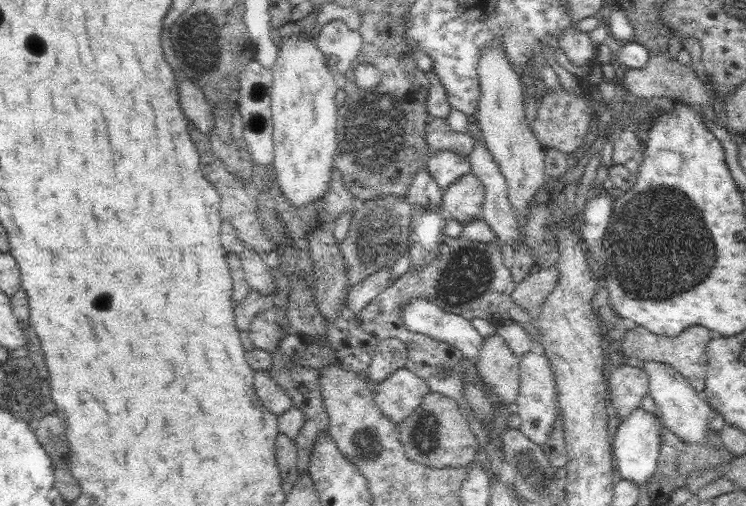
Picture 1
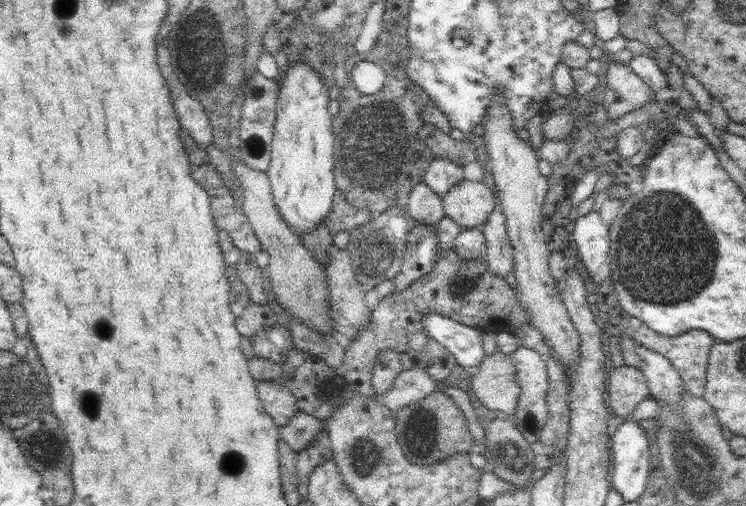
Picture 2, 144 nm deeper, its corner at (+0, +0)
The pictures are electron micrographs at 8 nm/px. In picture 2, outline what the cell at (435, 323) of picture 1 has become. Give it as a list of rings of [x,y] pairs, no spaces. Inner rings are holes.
[[[437,312],[427,314],[421,320],[421,326],[435,346],[439,346],[441,350],[447,348],[451,352],[459,366],[479,366],[483,362],[485,354],[481,348],[479,328],[467,328]]]

